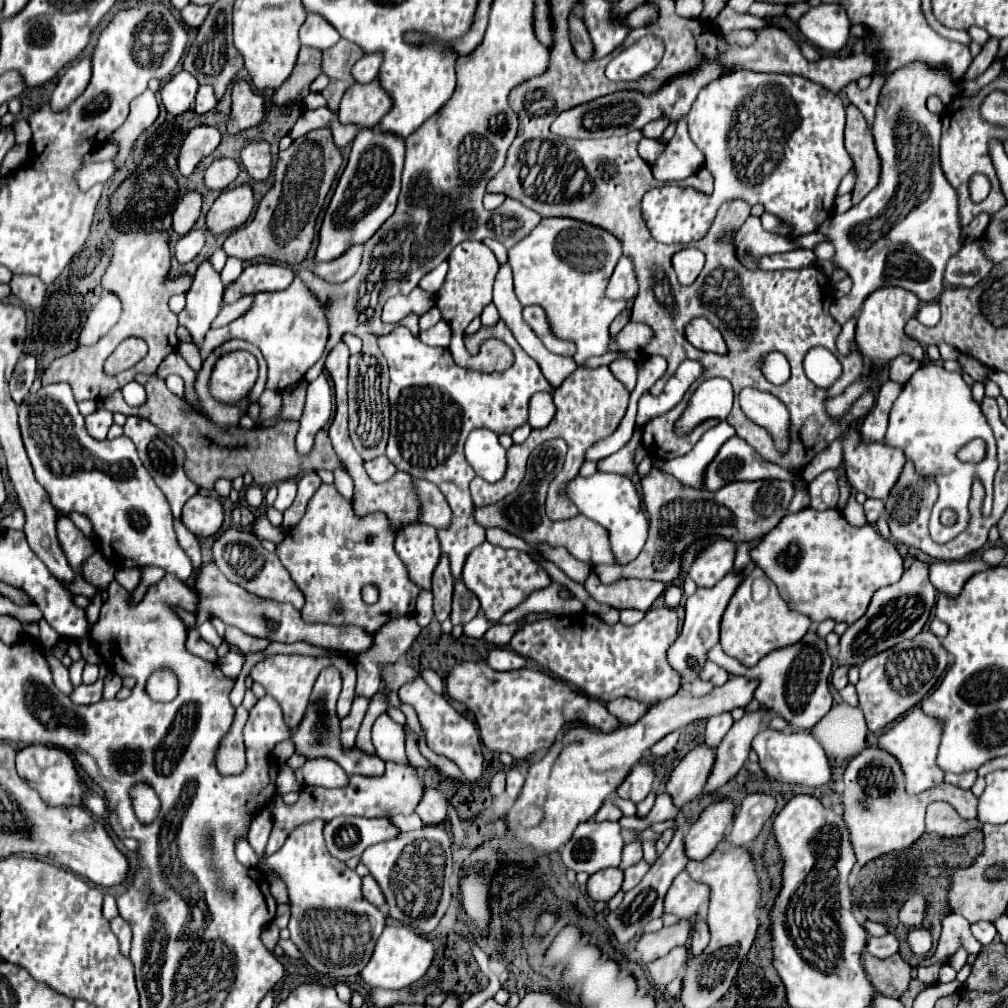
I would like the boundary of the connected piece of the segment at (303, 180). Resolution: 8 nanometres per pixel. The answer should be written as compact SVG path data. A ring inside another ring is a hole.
M328 129L310 131L298 137L286 151L280 151L274 169L274 185L262 197L254 219L248 221L242 229L232 231L224 241L226 255L234 255L244 261L268 257L284 261L284 265L302 263L312 247L316 235L316 219L322 211L340 165L342 151L334 145Z

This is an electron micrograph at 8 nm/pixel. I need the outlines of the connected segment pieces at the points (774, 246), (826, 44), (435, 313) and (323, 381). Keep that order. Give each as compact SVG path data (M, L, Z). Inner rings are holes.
M752 215L744 221L742 227L732 231L730 237L732 237L730 245L734 247L734 253L736 253L738 261L744 267L756 269L756 271L760 269L758 261L762 257L796 249L796 247L790 247L786 237L764 231L764 227L760 223L760 217L752 217Z
M840 5L812 7L806 15L802 15L798 25L812 45L832 53L838 53L848 43L852 29L850 19Z
M432 307L430 311L426 311L426 313L420 317L420 331L424 331L424 329L436 325L440 319L442 319L440 309L438 309L438 307Z
M322 371L312 383L306 385L306 407L300 419L300 431L296 435L296 447L300 453L310 451L314 435L332 419L332 415L332 387L328 383L328 375Z

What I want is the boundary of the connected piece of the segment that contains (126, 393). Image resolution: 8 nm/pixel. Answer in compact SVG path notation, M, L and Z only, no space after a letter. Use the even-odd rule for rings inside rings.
M132 381L121 389L124 401L132 407L139 407L146 403L146 391L142 389L140 383Z

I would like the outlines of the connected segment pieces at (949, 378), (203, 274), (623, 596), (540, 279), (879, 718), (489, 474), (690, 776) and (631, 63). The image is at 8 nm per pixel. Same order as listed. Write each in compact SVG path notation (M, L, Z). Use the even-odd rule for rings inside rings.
M924 363L912 377L910 381L906 383L906 387L902 389L900 397L896 399L892 411L890 411L890 425L888 425L888 431L886 431L886 437L884 437L884 443L890 445L890 447L898 447L904 451L906 459L914 465L916 473L922 475L922 477L930 477L934 479L934 483L938 485L938 501L932 509L932 515L930 515L930 535L936 543L946 543L950 539L954 539L956 535L960 535L968 523L970 523L970 511L968 511L968 503L970 501L970 489L972 489L972 483L974 479L980 479L980 483L984 485L986 489L986 497L984 497L984 515L990 515L992 512L992 481L994 481L994 473L996 473L996 467L998 467L998 461L996 461L996 439L990 431L990 425L986 423L986 417L980 409L980 405L972 399L972 393L970 393L970 387L964 383L962 379L962 373L950 373L946 371L940 363ZM972 439L984 439L988 449L986 449L986 459L978 465L968 465L968 463L960 463L956 459L956 453L962 445L966 445L968 441ZM942 509L954 509L958 513L958 521L956 525L952 527L946 527L940 523L940 513Z
M204 259L198 265L192 289L186 293L186 307L178 315L178 325L192 333L194 343L204 341L210 323L222 309L222 291L224 285L220 281L220 273L212 267L210 259Z
M590 571L586 591L600 603L612 605L616 609L640 609L648 611L658 595L664 593L666 585L648 579L618 579L610 585L604 585L596 571Z
M544 217L524 239L520 239L508 251L508 261L514 273L514 291L520 303L522 305L540 305L546 309L556 335L576 343L574 359L578 365L586 363L590 357L602 357L608 353L608 347L610 347L608 327L612 319L618 313L622 313L624 309L630 309L634 305L634 299L632 301L610 301L604 297L606 283L620 257L622 257L622 241L616 235L592 223L584 223L584 221L570 219L570 217Z
M922 631L912 641L898 643L878 655L866 659L860 667L860 681L856 683L860 709L864 711L870 731L882 731L886 725L896 721L908 709L918 705L940 681L948 667L948 651L932 631Z
M490 429L470 433L466 441L466 459L476 475L488 483L496 483L506 471L506 451L498 443L498 435Z
M702 743L694 747L678 763L678 767L672 771L666 783L666 791L674 797L674 805L682 809L684 803L702 793L706 779L714 767L714 761L716 761L716 747L708 747Z
M652 35L645 36L608 63L606 77L612 81L634 81L652 71L662 59L663 53L662 39Z

